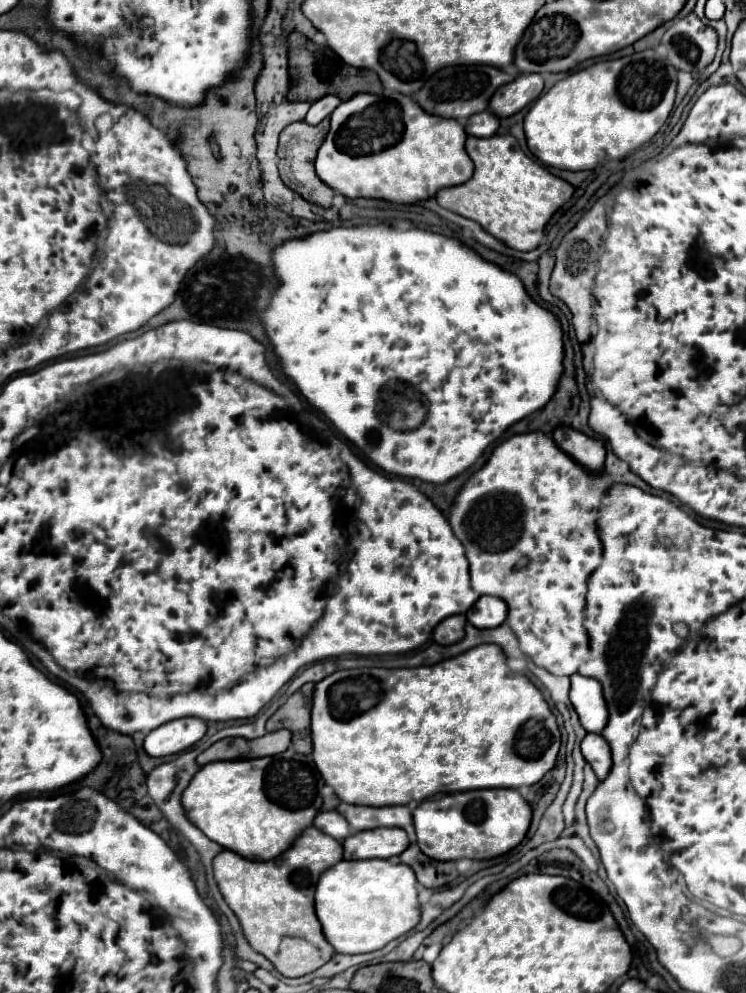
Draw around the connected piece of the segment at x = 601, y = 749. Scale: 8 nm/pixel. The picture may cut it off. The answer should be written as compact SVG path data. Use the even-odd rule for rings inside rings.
M587 734L581 742L581 752L585 756L585 760L591 764L595 776L599 780L605 780L605 776L609 776L613 760L611 760L611 748L607 744L607 740L601 734Z

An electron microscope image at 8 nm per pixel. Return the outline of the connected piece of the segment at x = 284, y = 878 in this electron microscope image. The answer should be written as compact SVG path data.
M313 826L305 828L291 848L267 864L241 858L231 850L219 852L217 860L213 860L215 882L227 906L235 912L247 942L283 976L305 976L323 966L335 952L321 932L313 908L313 894L321 872L337 860L343 860L341 842Z

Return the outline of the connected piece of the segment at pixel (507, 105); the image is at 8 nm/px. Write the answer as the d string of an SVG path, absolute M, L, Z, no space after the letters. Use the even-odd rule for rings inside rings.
M519 74L513 82L497 88L489 102L489 110L499 118L513 116L537 100L543 92L543 86L545 84L541 74Z

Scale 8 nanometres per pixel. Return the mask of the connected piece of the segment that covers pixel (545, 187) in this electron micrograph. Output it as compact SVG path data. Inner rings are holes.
M495 134L489 138L469 136L465 147L475 164L473 176L465 184L439 190L437 202L443 208L479 222L489 234L503 240L513 250L535 250L543 240L547 222L573 196L575 188L531 160L509 134Z

